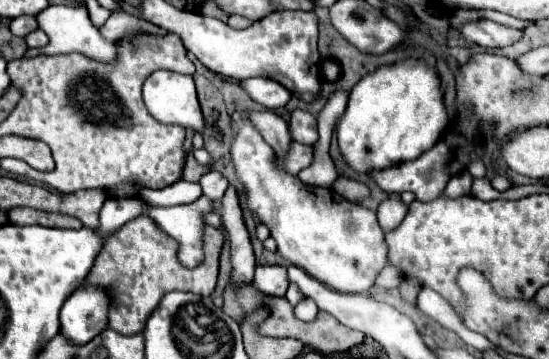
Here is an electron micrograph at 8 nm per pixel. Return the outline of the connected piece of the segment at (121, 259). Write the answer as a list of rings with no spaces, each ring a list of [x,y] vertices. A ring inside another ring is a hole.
[[[138,216],[128,224],[124,224],[118,232],[114,232],[106,240],[86,284],[102,284],[108,290],[112,290],[108,328],[120,334],[138,334],[144,330],[146,320],[160,304],[166,292],[182,290],[202,296],[210,296],[214,292],[218,280],[222,244],[224,244],[224,232],[208,226],[204,232],[204,262],[202,266],[188,270],[176,258],[178,242],[172,236],[166,236],[166,232],[162,232],[148,216]]]

